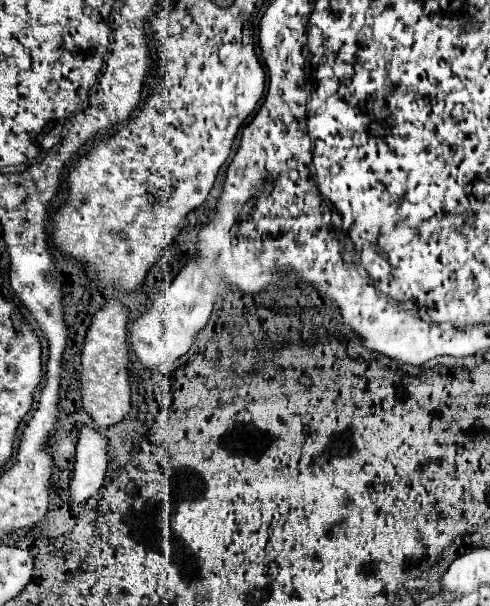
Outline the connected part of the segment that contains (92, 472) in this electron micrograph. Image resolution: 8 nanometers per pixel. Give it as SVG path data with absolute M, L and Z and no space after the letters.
M82 426L76 446L76 468L70 480L72 502L84 502L96 494L104 482L108 466L108 438L92 426Z

